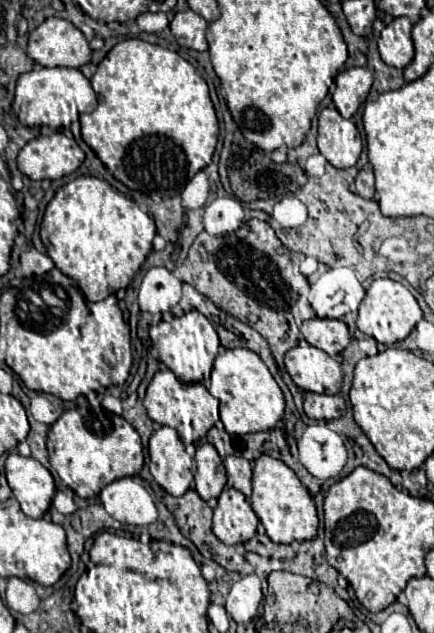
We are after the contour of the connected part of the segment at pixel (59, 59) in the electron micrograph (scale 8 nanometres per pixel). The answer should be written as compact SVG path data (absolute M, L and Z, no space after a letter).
M46 18L30 34L26 50L34 62L46 68L80 68L92 58L92 50L84 34L62 18Z

